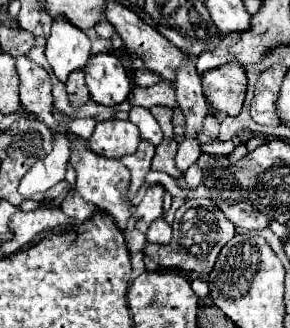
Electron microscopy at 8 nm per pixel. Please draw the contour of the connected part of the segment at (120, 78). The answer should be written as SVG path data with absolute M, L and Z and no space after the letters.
M97 53L85 65L85 83L91 99L101 105L117 105L131 93L131 81L117 55Z

